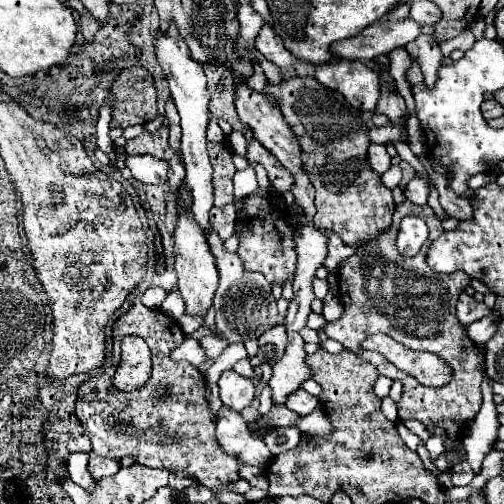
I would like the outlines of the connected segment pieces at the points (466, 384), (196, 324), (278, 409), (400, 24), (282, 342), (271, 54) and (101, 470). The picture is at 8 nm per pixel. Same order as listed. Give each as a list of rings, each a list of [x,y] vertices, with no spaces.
[[[404,200],[402,206],[396,206],[394,222],[388,232],[380,234],[374,242],[368,242],[358,248],[358,252],[340,262],[338,268],[338,284],[340,284],[340,300],[344,304],[344,314],[324,326],[328,338],[338,340],[344,348],[360,354],[360,344],[376,332],[388,334],[406,348],[412,350],[434,350],[440,358],[444,358],[454,368],[454,378],[450,384],[442,388],[428,388],[420,384],[414,376],[398,370],[392,362],[388,362],[382,354],[364,352],[364,360],[372,362],[382,376],[398,378],[404,384],[402,398],[398,402],[398,418],[400,420],[420,420],[430,436],[440,436],[444,440],[444,456],[450,464],[458,464],[462,458],[458,454],[458,444],[462,440],[462,430],[466,420],[472,420],[482,406],[482,380],[484,380],[484,352],[478,344],[468,338],[468,330],[460,326],[456,318],[456,302],[458,294],[464,292],[472,278],[464,272],[438,274],[428,268],[426,252],[422,248],[418,256],[404,258],[396,248],[396,232],[404,216],[428,216],[430,240],[438,238],[442,230],[442,222],[434,216],[434,210],[426,206],[416,206]]]
[[[184,314],[180,320],[178,320],[178,324],[180,324],[180,328],[186,332],[186,334],[192,334],[194,330],[198,330],[200,326],[204,326],[204,318],[202,320],[194,320],[192,316],[188,316],[188,314]]]
[[[272,406],[272,410],[266,414],[268,422],[272,422],[274,426],[294,426],[302,416],[288,410],[286,406]]]
[[[378,20],[366,26],[360,34],[338,40],[332,44],[332,52],[346,60],[374,60],[376,56],[390,54],[398,46],[406,46],[420,34],[416,20]]]
[[[274,326],[272,330],[264,332],[258,338],[258,360],[266,362],[266,364],[276,364],[282,356],[284,356],[284,348],[286,348],[286,328],[284,326]]]
[[[264,24],[260,34],[256,36],[254,46],[264,54],[264,58],[272,64],[276,64],[282,70],[290,70],[296,62],[296,58],[284,48],[284,42],[278,38],[278,34],[272,30],[270,24]]]
[[[92,456],[90,458],[90,464],[88,464],[88,470],[90,474],[94,476],[94,480],[102,478],[102,476],[112,476],[116,474],[116,470],[120,470],[120,462],[118,460],[112,460],[112,458],[102,458],[102,456]]]

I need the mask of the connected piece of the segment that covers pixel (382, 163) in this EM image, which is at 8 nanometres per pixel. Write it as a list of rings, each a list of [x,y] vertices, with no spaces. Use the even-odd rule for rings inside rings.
[[[372,144],[368,148],[368,158],[370,158],[370,164],[372,168],[378,172],[378,174],[384,174],[392,164],[390,164],[390,154],[386,152],[386,146],[382,144]]]

